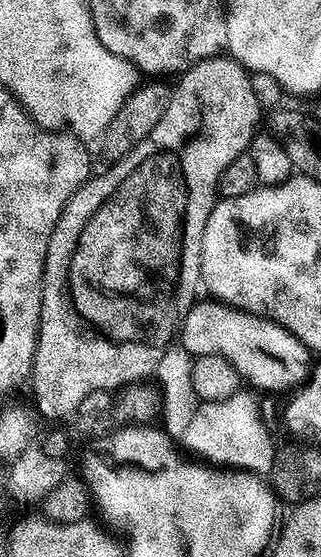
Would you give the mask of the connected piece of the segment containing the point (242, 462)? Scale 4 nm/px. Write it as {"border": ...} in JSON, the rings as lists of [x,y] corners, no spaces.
{"border":[[[242,389],[227,397],[227,401],[198,402],[195,415],[180,439],[186,447],[184,450],[190,456],[221,469],[236,469],[256,477],[268,476],[275,445],[269,441],[259,419],[256,397],[252,390]]]}

